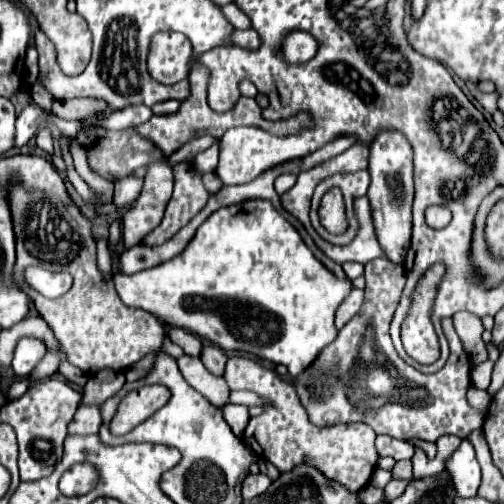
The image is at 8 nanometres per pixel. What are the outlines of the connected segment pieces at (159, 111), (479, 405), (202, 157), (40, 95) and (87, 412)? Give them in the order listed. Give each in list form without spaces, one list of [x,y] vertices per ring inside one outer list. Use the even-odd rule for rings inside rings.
[[[175,99],[164,101],[164,103],[156,103],[152,105],[152,112],[156,115],[165,115],[176,112],[181,105],[181,102]]]
[[[470,383],[470,387],[468,387],[468,403],[470,403],[472,407],[476,407],[476,409],[488,409],[490,397],[488,397],[486,391],[480,391],[480,389],[476,389],[476,387]]]
[[[214,141],[214,145],[208,147],[206,151],[198,153],[192,163],[194,163],[196,169],[200,169],[202,173],[210,173],[210,171],[216,171],[218,157],[220,157],[220,141]]]
[[[40,79],[32,85],[32,91],[34,91],[34,93],[32,93],[32,101],[34,101],[36,105],[40,105],[42,109],[48,109],[48,111],[50,111],[50,109],[52,109],[52,103],[54,103],[54,97],[40,85]]]
[[[78,407],[72,423],[68,425],[68,435],[96,435],[100,429],[100,407]]]

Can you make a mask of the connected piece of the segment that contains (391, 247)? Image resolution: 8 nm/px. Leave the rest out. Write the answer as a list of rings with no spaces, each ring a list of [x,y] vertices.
[[[380,133],[370,145],[370,209],[376,239],[384,255],[394,263],[402,265],[406,251],[410,247],[412,233],[412,201],[414,201],[414,183],[412,183],[412,147],[402,137],[402,133]]]

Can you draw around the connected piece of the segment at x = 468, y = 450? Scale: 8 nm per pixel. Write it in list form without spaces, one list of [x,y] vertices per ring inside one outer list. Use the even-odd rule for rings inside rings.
[[[464,439],[446,459],[446,471],[452,477],[458,497],[476,497],[480,487],[480,465],[476,461],[474,445],[468,439]]]

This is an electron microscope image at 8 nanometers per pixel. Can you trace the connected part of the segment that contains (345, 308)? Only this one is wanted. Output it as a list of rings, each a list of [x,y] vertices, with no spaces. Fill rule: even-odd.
[[[352,289],[350,295],[340,303],[340,307],[336,309],[336,327],[342,329],[344,323],[354,315],[358,313],[360,305],[362,305],[362,299],[364,299],[364,293],[360,289]]]

